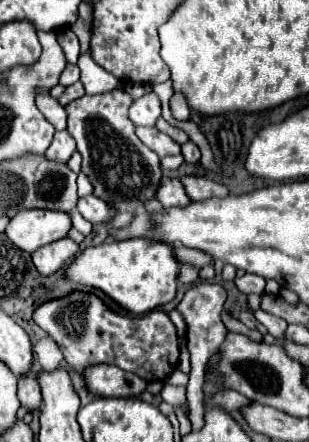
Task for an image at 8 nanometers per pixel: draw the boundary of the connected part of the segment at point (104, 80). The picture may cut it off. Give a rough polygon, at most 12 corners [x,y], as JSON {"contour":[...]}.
{"contour":[[86,51],[78,59],[86,93],[106,93],[120,81]]}

